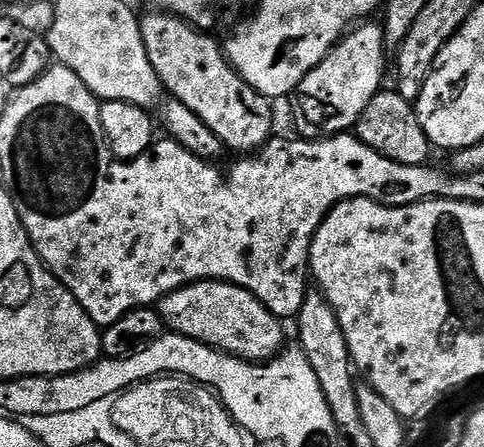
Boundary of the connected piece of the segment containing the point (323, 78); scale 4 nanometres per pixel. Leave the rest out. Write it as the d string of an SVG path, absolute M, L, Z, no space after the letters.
M365 21L354 26L297 87L297 127L306 139L324 139L356 128L363 109L382 90L385 79L384 26Z

